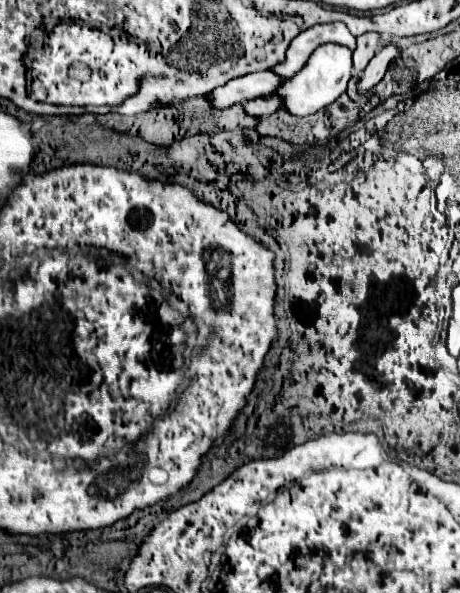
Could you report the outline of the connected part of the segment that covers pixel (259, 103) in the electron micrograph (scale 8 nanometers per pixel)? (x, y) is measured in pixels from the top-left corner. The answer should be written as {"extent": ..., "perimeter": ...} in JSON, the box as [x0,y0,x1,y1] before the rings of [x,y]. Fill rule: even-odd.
{"extent":[244,94,282,116],"perimeter":[[[270,94],[270,96],[260,96],[250,100],[244,110],[250,116],[270,116],[272,112],[276,112],[282,106],[282,98],[278,98],[278,94]]]}

